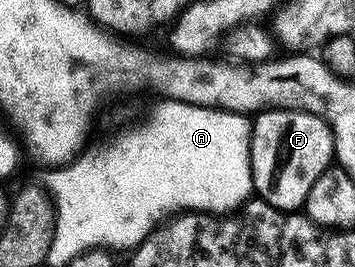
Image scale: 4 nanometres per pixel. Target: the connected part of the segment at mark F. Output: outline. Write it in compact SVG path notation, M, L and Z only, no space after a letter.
M295 109L295 110L264 110L259 112L251 120L252 124L252 186L255 194L267 201L270 205L274 205L280 211L294 211L303 208L308 202L308 194L310 189L314 189L314 181L318 181L318 177L322 177L322 173L328 167L333 166L334 159L332 154L338 151L336 146L336 138L332 136L332 124L328 122L327 118L323 114L317 113L317 115L311 115L308 109Z

